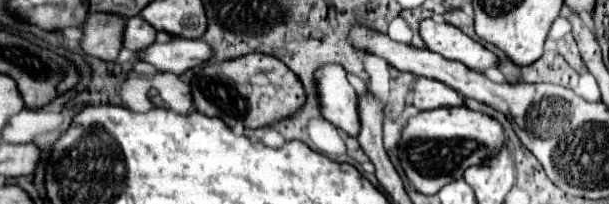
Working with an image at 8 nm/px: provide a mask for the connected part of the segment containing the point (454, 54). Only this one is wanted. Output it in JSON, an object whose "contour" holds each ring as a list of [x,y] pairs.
{"contour":[[[425,19],[419,23],[419,35],[425,41],[427,49],[443,55],[445,59],[461,61],[469,69],[485,71],[497,63],[497,57],[491,51],[467,37],[455,25]]]}

